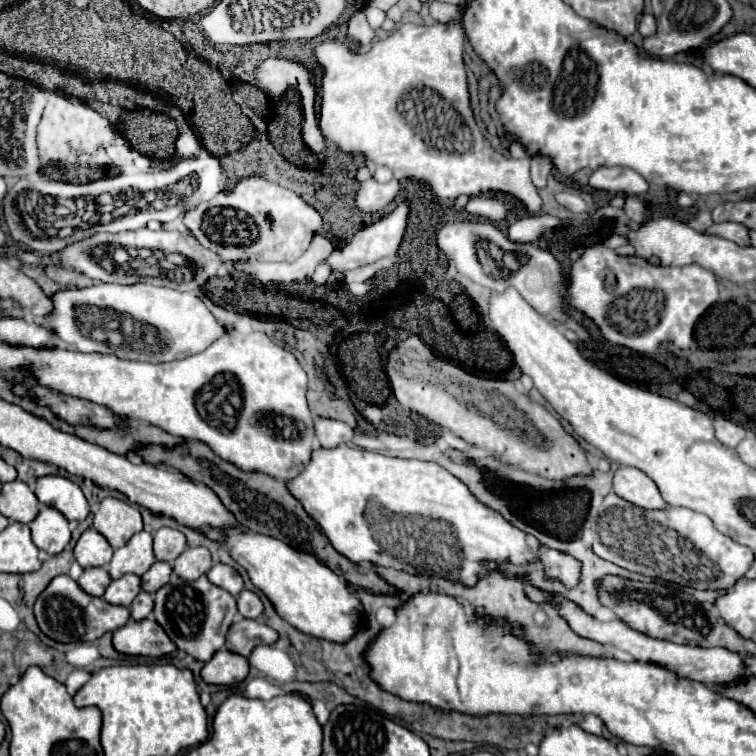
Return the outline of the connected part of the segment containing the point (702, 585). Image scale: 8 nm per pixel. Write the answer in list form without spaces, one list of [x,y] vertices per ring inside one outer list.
[[[610,492],[602,502],[602,512],[594,530],[594,552],[626,570],[652,578],[664,578],[698,590],[732,588],[754,560],[754,552],[748,546],[740,546],[718,532],[712,520],[704,514],[680,506],[644,510],[614,492]]]

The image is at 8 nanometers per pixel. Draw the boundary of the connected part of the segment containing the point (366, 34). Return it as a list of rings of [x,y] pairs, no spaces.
[[[356,10],[352,14],[352,18],[348,20],[348,36],[358,40],[360,44],[368,44],[374,38],[374,30],[370,28],[370,24],[366,20],[364,10]]]

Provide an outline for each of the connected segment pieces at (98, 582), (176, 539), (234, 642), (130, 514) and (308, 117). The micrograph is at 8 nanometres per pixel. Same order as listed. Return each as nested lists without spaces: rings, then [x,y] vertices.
[[[86,568],[76,582],[78,582],[78,586],[80,586],[86,594],[102,596],[104,590],[108,588],[110,580],[112,580],[112,578],[110,578],[110,574],[106,572],[106,568]]]
[[[160,528],[154,532],[154,556],[172,564],[186,550],[186,538],[180,530]]]
[[[240,618],[238,622],[234,622],[228,630],[226,636],[226,648],[234,654],[240,656],[248,656],[252,652],[252,648],[260,642],[260,644],[274,644],[278,640],[278,632],[272,630],[266,624],[260,624],[256,620],[248,620],[248,618]]]
[[[104,498],[94,514],[94,528],[116,550],[142,530],[142,516],[136,508],[122,500]]]
[[[302,106],[302,118],[304,118],[302,120],[302,140],[314,154],[320,154],[326,146],[324,146],[324,136],[318,128],[314,110],[308,110],[308,106]]]

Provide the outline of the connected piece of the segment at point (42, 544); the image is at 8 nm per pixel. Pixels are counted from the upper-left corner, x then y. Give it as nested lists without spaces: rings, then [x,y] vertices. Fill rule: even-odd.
[[[42,508],[40,514],[30,522],[30,530],[32,530],[32,540],[34,544],[40,548],[40,550],[46,550],[50,556],[62,552],[68,542],[70,542],[70,526],[68,526],[68,520],[54,508]]]

